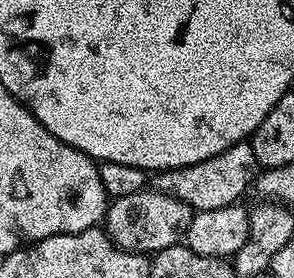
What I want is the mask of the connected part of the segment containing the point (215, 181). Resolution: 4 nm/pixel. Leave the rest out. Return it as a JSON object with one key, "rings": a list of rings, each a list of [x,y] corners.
{"rings":[[[245,141],[233,144],[233,148],[225,148],[225,152],[209,160],[183,166],[180,170],[160,170],[154,175],[153,186],[162,194],[172,194],[190,206],[192,211],[198,212],[236,205],[242,199],[239,197],[254,187],[260,173],[261,167],[257,156],[253,156],[250,141]]]}

